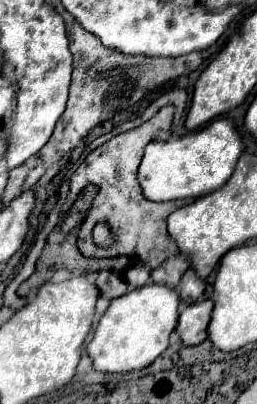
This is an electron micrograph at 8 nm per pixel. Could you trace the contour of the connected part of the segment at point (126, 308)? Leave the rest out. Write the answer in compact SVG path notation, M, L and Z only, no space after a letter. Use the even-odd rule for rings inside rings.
M148 283L112 299L108 311L102 315L94 339L88 345L88 353L96 371L128 373L148 367L168 347L170 333L178 325L180 295L176 289Z

